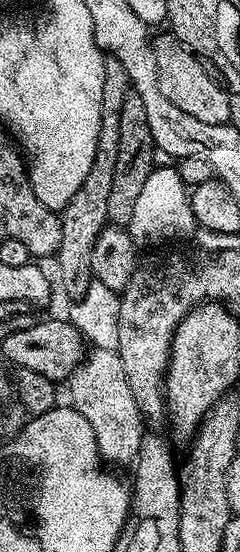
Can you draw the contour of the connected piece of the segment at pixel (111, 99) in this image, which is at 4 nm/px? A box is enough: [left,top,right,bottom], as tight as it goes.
[54,56,130,298]

